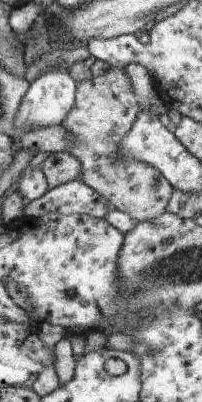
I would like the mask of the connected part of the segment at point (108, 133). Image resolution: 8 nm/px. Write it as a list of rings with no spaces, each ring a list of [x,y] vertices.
[[[110,67],[102,76],[77,83],[74,107],[62,123],[77,139],[77,143],[65,151],[80,160],[79,179],[135,222],[153,220],[166,213],[174,190],[164,175],[149,163],[119,156],[121,141],[131,130],[140,110],[125,68]]]

